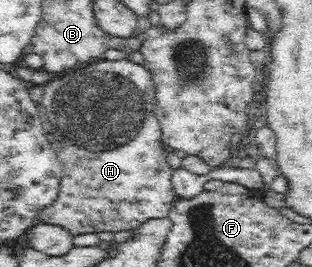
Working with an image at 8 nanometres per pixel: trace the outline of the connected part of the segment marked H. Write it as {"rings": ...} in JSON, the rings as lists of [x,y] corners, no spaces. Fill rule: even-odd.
{"rings":[[[128,58],[90,62],[64,78],[48,81],[44,86],[42,104],[44,107],[37,106],[42,129],[54,135],[51,146],[60,158],[64,172],[58,200],[40,211],[38,222],[60,224],[76,236],[134,230],[151,218],[168,216],[178,197],[171,183],[173,169],[167,162],[172,150],[161,142],[161,126],[154,114],[155,83],[144,65]]]}

